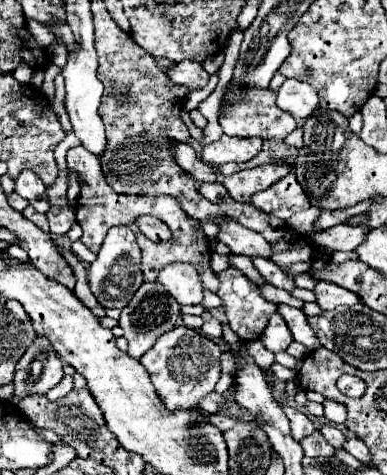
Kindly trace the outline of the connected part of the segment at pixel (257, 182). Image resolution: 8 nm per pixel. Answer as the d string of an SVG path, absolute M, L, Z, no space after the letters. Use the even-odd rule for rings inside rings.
M271 162L251 170L239 170L237 174L227 176L223 180L223 186L231 194L231 198L239 202L249 202L251 194L255 194L257 190L265 190L267 186L285 178L289 172L291 166L287 162Z

